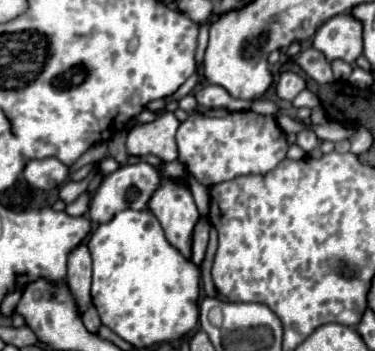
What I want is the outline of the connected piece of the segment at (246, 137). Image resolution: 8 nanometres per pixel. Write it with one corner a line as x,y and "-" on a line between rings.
187,95
179,101
179,109
187,111
189,117
181,123
177,131
179,161
185,163
187,171
197,177
199,183
211,187
221,181
235,179
249,173
267,173
277,167
277,163
287,153
285,133
279,129
275,117
259,115
255,111
233,111
223,117
203,117
195,109
197,101

